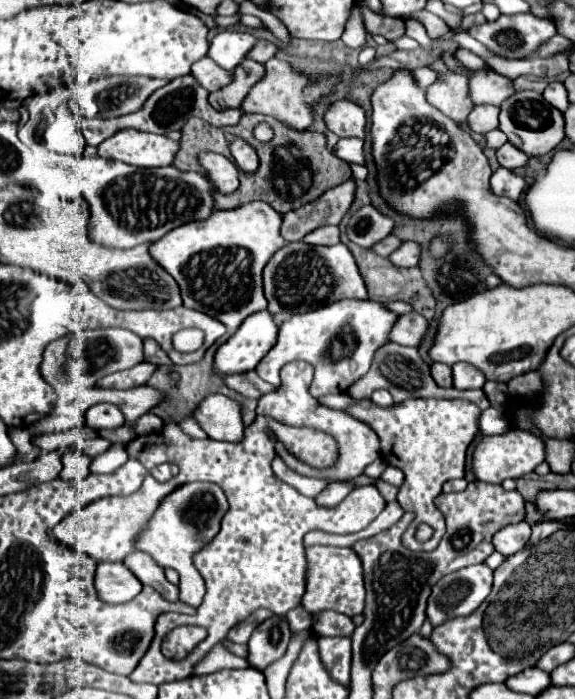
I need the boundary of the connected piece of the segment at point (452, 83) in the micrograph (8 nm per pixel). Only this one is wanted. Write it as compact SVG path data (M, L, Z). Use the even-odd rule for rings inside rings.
M441 58L427 64L427 68L437 72L437 80L425 90L427 102L433 104L447 118L455 120L457 124L463 124L465 116L473 110L467 92L467 78L449 70Z

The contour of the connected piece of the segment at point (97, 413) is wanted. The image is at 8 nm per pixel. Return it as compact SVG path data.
M95 404L86 412L86 425L91 429L111 429L123 424L121 408L115 404Z

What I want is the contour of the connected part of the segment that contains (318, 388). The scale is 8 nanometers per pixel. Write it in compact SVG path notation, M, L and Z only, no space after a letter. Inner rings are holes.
M339 300L313 312L295 314L279 326L275 346L257 364L255 372L265 382L279 386L281 368L293 360L303 360L315 370L309 388L315 398L327 394L343 394L355 380L359 380L369 370L375 350L389 342L389 330L395 320L397 314L385 310L383 304L373 300Z

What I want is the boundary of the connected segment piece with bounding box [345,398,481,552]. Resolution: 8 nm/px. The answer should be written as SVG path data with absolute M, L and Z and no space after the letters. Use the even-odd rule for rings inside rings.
M359 400L357 406L350 406L345 409L346 412L355 416L359 420L363 420L365 424L369 424L380 439L381 452L387 458L389 464L399 466L403 470L405 479L403 486L400 487L400 505L405 512L415 512L415 520L409 524L407 534L401 536L401 544L409 550L435 550L441 536L445 534L445 518L443 514L433 506L433 498L442 492L442 486L451 478L463 478L465 474L465 454L467 454L467 446L471 444L473 436L477 434L477 416L479 416L479 408L473 406L467 400L405 400L399 406L393 408L381 408L377 404L373 404L371 400ZM425 522L429 524L435 532L431 536L429 542L417 542L415 540L415 530L417 526Z

